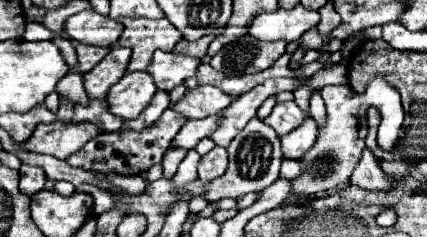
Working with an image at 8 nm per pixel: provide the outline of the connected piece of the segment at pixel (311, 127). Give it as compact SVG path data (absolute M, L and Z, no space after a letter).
M307 117L307 121L297 127L297 131L291 131L289 135L281 137L281 149L283 155L287 159L301 159L315 143L317 139L317 125L311 117Z

